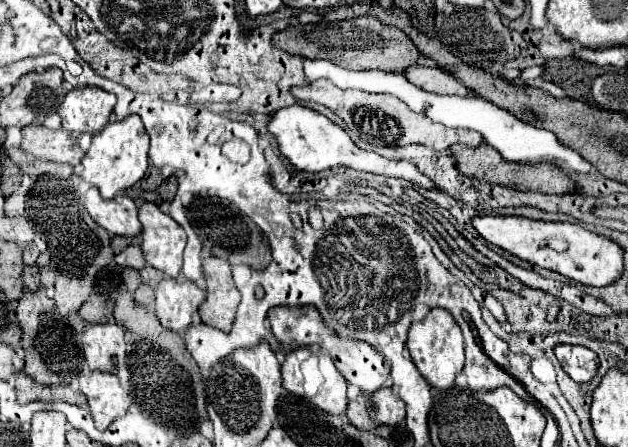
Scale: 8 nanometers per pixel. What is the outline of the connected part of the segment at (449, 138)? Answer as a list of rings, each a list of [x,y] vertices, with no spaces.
[[[319,79],[315,83],[309,83],[305,87],[295,87],[293,95],[301,101],[315,101],[331,111],[335,111],[351,131],[355,131],[363,141],[373,143],[373,145],[385,145],[385,147],[395,147],[395,145],[427,145],[437,151],[445,151],[455,143],[463,143],[469,147],[477,147],[483,143],[483,137],[479,133],[469,131],[469,129],[449,129],[439,123],[433,123],[429,117],[423,117],[423,113],[413,113],[403,101],[399,101],[393,95],[371,95],[365,91],[355,91],[355,89],[339,89],[327,79]]]

